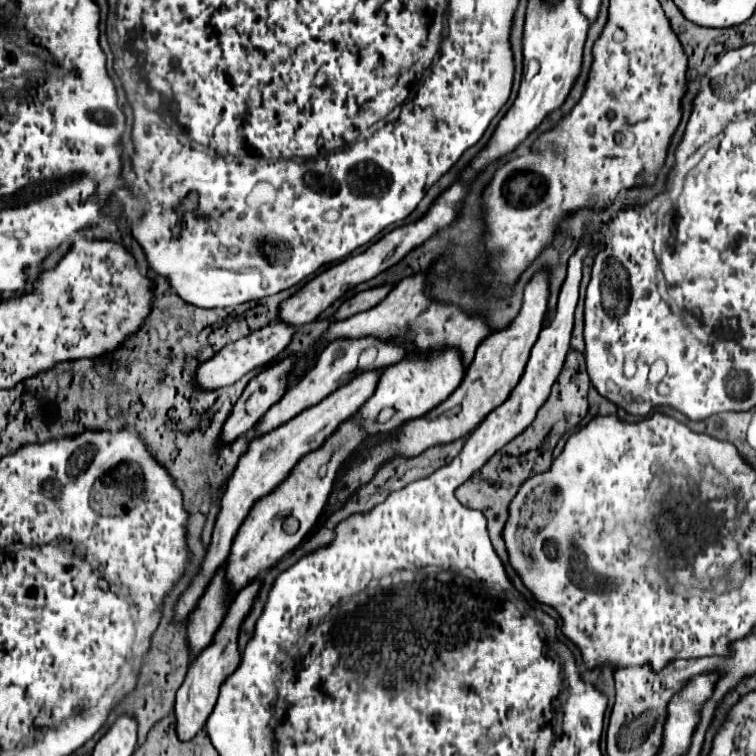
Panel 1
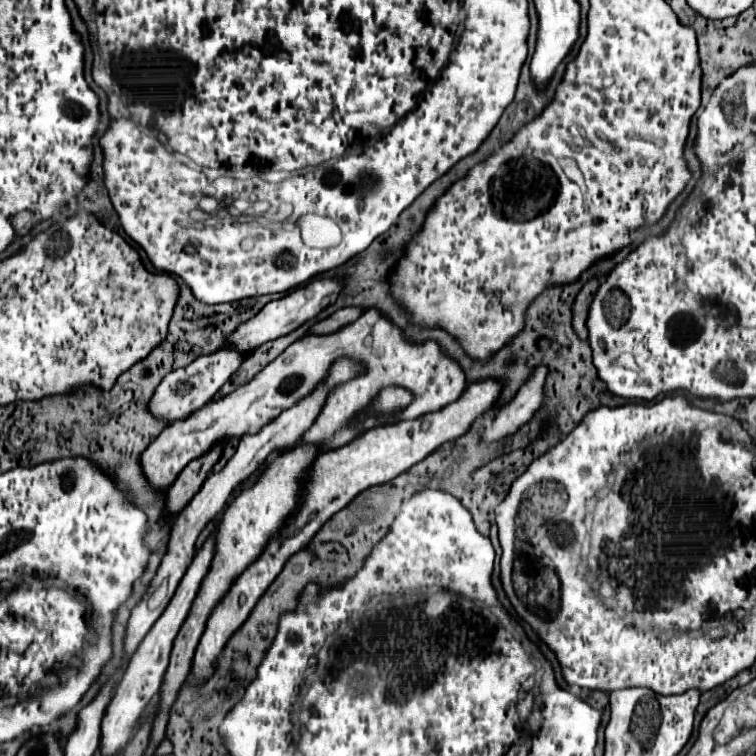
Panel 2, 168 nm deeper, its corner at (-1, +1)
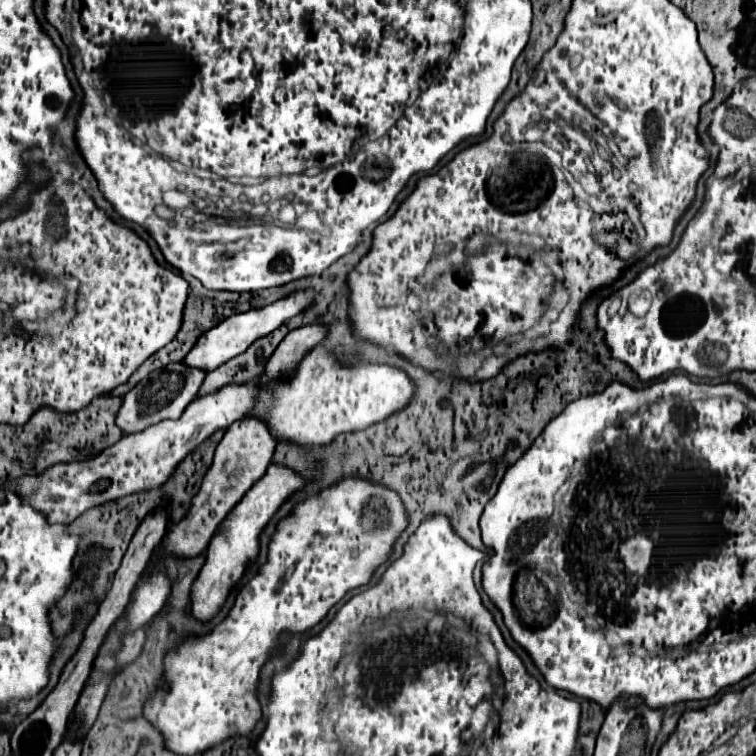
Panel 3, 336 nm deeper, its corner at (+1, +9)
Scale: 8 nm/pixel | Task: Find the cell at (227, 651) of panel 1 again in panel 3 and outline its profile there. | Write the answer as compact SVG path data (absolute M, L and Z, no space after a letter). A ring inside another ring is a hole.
M271 464L267 468L267 474L263 474L263 478L259 478L259 482L251 486L251 490L229 512L227 520L221 522L221 528L215 532L215 536L211 538L205 550L205 564L199 570L199 576L191 588L191 612L197 620L209 620L211 616L215 616L215 612L227 600L231 586L239 582L239 578L243 576L251 556L259 554L259 534L265 528L265 524L271 520L277 508L285 502L285 498L291 492L299 490L303 484L305 480L293 470Z

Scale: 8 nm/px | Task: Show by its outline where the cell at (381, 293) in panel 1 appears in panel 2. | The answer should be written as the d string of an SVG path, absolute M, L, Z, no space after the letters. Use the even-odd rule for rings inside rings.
M353 306L339 308L335 314L331 314L331 316L327 316L325 320L313 324L313 328L311 328L309 332L311 332L311 334L329 334L329 332L335 332L335 330L347 326L349 322L353 322L353 320L355 320L357 316L361 316L361 314L363 314L363 312L357 310L357 306L355 306L355 308L353 308Z

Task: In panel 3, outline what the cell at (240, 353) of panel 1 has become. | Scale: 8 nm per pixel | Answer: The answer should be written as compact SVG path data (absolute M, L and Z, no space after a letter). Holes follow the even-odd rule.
M183 362L177 364L167 364L163 370L151 372L147 378L139 380L125 396L123 404L119 408L115 424L121 428L123 434L133 434L133 432L143 432L151 424L159 424L163 420L175 420L183 414L187 404L195 398L201 382L205 378L203 370L189 368Z

